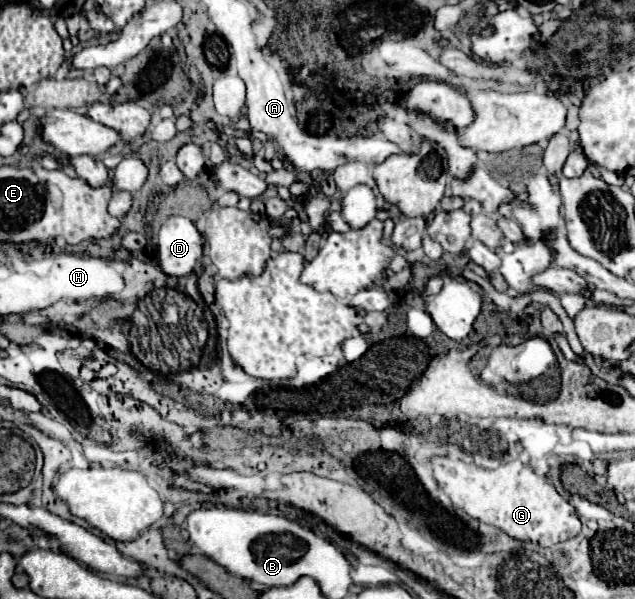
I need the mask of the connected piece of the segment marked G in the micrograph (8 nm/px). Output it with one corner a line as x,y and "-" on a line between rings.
445,455
433,457
431,465
435,483
445,491
455,507
481,523
499,527
515,539
535,541
541,547
549,547
571,539
581,531
581,521
577,515
573,515
573,505
569,505
569,501
555,491
547,475
539,475
521,459
507,461
497,469
485,469

